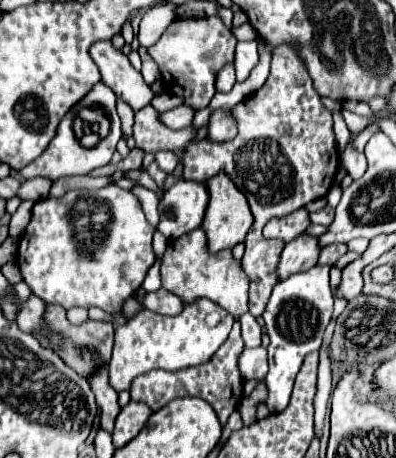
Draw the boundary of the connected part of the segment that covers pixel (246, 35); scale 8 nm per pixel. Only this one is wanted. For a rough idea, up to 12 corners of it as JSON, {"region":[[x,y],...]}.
{"region":[[249,23],[233,27],[235,37],[241,41],[251,41],[257,37]]}

